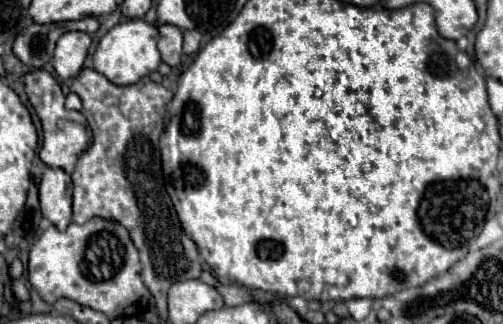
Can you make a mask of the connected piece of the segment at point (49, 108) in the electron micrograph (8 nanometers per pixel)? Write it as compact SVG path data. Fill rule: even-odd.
M37 69L37 71L27 73L23 77L23 85L25 85L25 93L27 93L31 105L35 107L35 111L37 111L41 123L43 123L43 145L41 145L41 151L39 151L41 161L47 163L49 167L59 167L67 173L73 173L79 155L89 145L85 117L79 111L65 109L65 95L61 93L59 83L47 71Z

